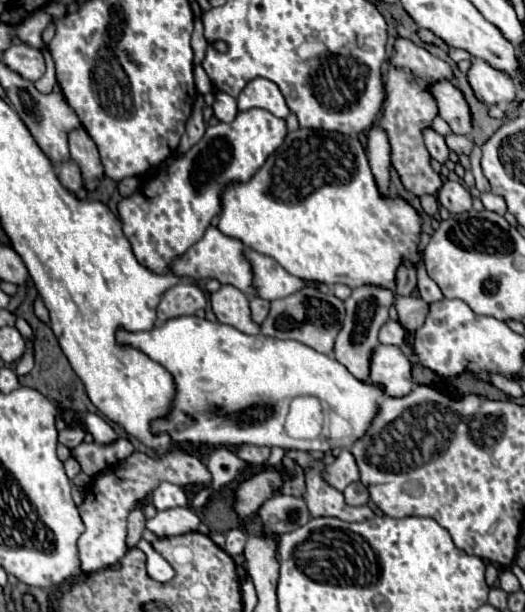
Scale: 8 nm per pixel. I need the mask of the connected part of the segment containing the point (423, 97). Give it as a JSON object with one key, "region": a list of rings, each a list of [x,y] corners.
{"region":[[[396,40],[394,44],[394,56],[392,56],[392,70],[386,72],[384,88],[386,88],[386,102],[384,102],[384,116],[380,120],[380,126],[390,136],[392,146],[392,166],[398,170],[404,186],[416,194],[436,194],[442,186],[440,176],[430,168],[430,154],[424,146],[422,128],[432,124],[432,118],[438,116],[438,108],[432,100],[432,96],[426,92],[426,86],[434,80],[448,80],[452,78],[452,68],[426,52],[424,48],[412,44],[410,40]]]}

